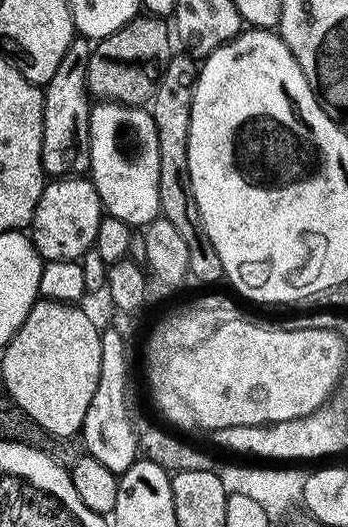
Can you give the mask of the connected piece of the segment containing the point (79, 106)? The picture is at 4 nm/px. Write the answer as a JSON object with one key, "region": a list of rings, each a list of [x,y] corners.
{"region":[[[75,36],[72,44],[68,44],[68,52],[64,52],[64,60],[60,60],[60,68],[56,68],[56,76],[46,83],[42,95],[44,104],[44,128],[42,129],[42,169],[50,176],[82,176],[90,168],[90,111],[92,95],[86,86],[86,66],[90,62],[92,46],[87,39]]]}

